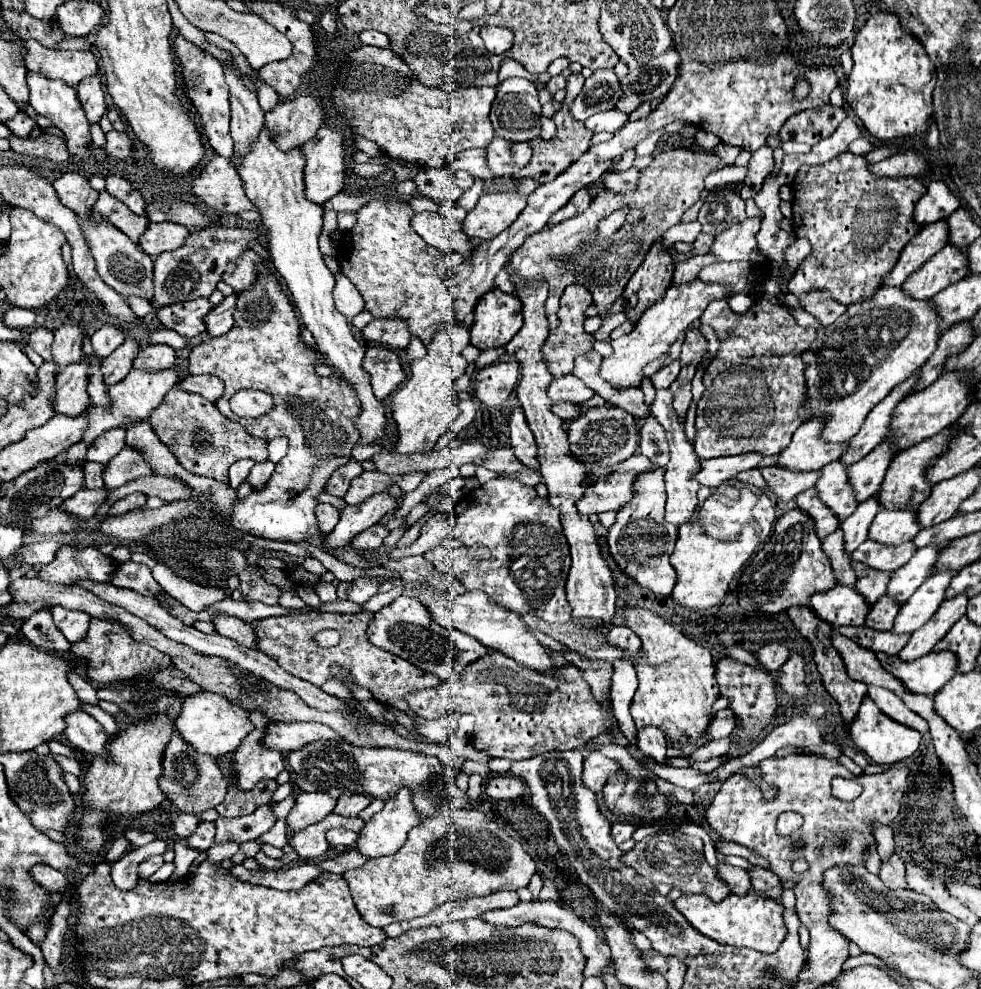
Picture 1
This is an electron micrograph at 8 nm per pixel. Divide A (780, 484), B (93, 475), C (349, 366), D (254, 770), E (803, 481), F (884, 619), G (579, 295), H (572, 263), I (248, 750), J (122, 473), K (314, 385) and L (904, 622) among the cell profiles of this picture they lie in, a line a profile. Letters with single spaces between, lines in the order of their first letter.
A E
B
C
D I
F
G
H
J
K
L

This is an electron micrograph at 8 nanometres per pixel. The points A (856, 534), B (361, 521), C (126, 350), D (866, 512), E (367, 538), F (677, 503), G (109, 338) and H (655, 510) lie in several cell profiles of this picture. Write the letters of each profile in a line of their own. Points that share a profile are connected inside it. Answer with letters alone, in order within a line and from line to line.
A D
B
C
E
F
G
H

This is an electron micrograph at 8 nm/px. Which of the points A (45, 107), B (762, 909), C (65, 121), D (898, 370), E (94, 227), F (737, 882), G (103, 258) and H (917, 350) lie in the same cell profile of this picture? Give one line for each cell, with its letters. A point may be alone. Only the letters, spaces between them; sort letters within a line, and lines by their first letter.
A C
B
D H
E G
F

